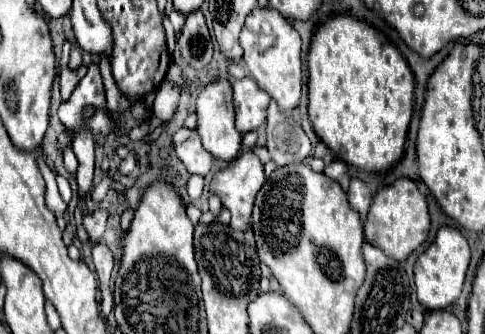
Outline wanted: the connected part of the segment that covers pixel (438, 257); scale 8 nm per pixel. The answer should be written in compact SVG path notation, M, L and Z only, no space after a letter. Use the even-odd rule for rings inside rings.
M441 226L433 244L427 250L423 250L415 262L415 286L419 302L427 310L449 308L461 294L467 266L469 266L469 244L465 236L451 226Z

